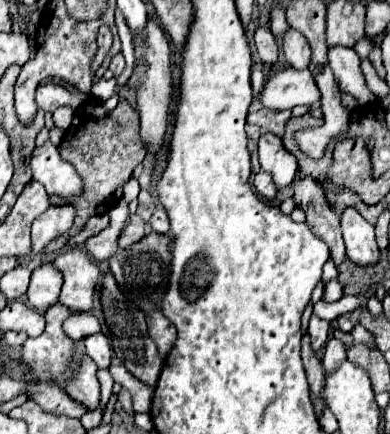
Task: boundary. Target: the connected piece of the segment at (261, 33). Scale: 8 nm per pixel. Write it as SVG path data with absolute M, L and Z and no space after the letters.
M258 26L256 28L256 48L258 48L258 56L260 60L270 66L276 66L278 64L278 56L280 56L280 50L278 50L278 44L276 44L276 38L272 36L270 28L266 26Z

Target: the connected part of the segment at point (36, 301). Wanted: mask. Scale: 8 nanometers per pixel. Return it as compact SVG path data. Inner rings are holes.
M42 264L32 272L26 296L34 308L46 310L48 306L58 302L60 290L62 290L62 274L52 264Z

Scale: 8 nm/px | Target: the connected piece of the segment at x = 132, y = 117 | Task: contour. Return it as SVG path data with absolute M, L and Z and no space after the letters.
M122 100L114 110L102 108L100 102L84 102L78 108L78 116L74 116L72 126L66 130L58 150L60 156L70 162L84 180L84 194L78 200L50 197L50 206L76 206L74 226L68 232L74 234L86 226L88 218L96 214L96 208L112 208L118 202L122 186L130 180L134 168L144 160L146 150L140 140L140 114L126 100Z

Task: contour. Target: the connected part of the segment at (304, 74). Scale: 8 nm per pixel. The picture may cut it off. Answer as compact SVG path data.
M278 70L274 76L268 78L262 94L260 104L272 110L290 110L298 104L312 106L320 100L318 86L310 70Z

